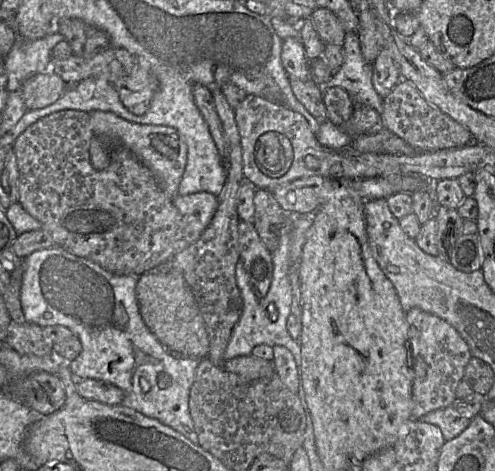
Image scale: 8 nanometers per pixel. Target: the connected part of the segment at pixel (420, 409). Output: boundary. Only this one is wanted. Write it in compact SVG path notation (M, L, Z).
M419 308L405 313L409 325L409 345L412 356L412 420L437 409L450 407L456 397L456 388L463 380L465 368L472 358L467 343L443 319Z

